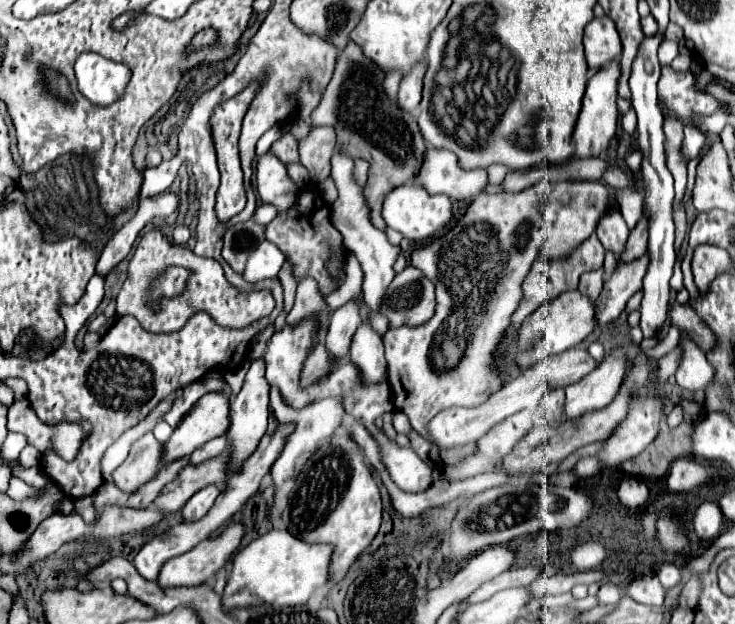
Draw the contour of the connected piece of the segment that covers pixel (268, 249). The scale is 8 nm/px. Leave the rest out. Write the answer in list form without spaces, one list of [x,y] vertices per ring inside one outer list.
[[[264,241],[250,255],[246,269],[244,269],[244,277],[250,283],[256,283],[260,279],[274,279],[282,263],[284,263],[284,253],[274,243]]]

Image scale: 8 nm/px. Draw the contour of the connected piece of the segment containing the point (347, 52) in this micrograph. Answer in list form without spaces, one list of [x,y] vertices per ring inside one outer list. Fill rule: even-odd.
[[[348,43],[336,59],[334,75],[322,95],[320,105],[312,113],[312,125],[330,125],[338,133],[338,147],[342,153],[370,163],[370,179],[364,189],[366,203],[370,205],[370,219],[378,229],[386,229],[382,219],[384,197],[402,183],[414,183],[420,165],[426,155],[426,143],[420,135],[418,123],[410,113],[398,109],[396,101],[390,101],[382,87],[374,81],[384,81],[382,71],[364,57],[356,43]]]

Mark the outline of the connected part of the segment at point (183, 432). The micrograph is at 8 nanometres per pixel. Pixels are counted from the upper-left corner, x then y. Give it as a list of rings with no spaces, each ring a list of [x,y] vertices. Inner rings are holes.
[[[222,391],[204,395],[164,443],[164,459],[174,461],[190,455],[206,441],[224,435],[226,423],[230,423],[230,397]]]

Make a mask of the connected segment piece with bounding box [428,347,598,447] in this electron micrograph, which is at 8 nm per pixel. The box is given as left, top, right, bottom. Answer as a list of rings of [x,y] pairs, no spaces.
[[[572,347],[572,349],[564,351],[564,353],[550,355],[544,361],[540,361],[538,365],[526,369],[522,375],[518,375],[510,383],[506,383],[502,387],[502,391],[494,393],[480,407],[472,407],[472,409],[452,407],[452,409],[446,409],[446,411],[438,413],[430,421],[428,429],[430,429],[430,433],[432,433],[432,437],[434,437],[438,447],[454,447],[454,445],[466,445],[466,443],[478,441],[482,435],[486,435],[502,419],[512,417],[514,413],[518,413],[522,409],[534,409],[538,405],[538,401],[542,399],[542,395],[546,393],[546,389],[556,389],[556,387],[566,387],[570,383],[576,383],[578,379],[588,375],[596,365],[598,365],[598,361],[594,361],[590,357],[590,353],[586,349],[582,349],[582,347]]]

